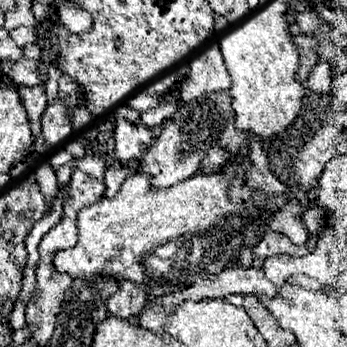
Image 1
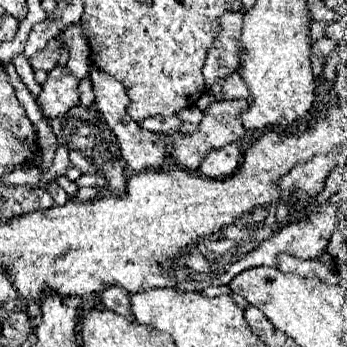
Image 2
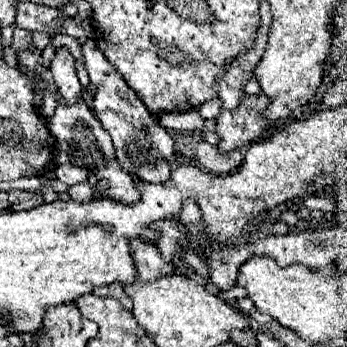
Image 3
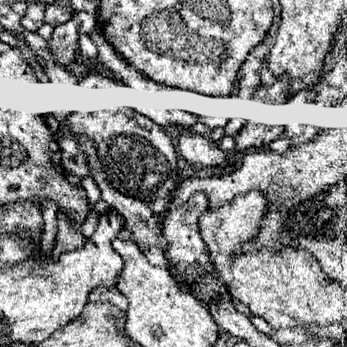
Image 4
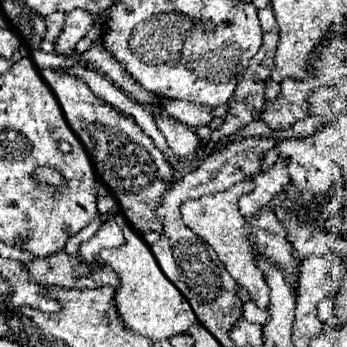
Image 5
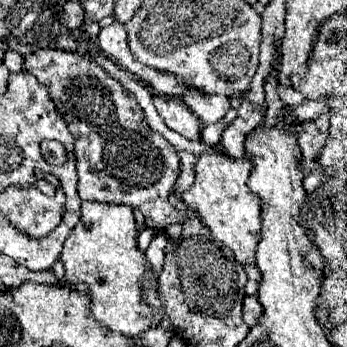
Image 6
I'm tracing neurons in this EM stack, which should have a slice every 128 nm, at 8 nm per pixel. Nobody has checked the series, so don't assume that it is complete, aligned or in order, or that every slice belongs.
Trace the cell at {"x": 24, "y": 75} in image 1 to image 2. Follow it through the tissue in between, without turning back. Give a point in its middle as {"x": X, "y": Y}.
{"x": 47, "y": 60}

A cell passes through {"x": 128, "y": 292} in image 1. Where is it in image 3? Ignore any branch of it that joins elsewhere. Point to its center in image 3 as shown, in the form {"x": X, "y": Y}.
{"x": 115, "y": 291}

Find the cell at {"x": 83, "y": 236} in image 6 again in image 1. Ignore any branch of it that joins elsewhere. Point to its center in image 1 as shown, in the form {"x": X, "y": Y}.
{"x": 219, "y": 336}

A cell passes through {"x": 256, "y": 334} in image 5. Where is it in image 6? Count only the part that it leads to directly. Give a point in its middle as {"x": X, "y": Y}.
{"x": 253, "y": 309}

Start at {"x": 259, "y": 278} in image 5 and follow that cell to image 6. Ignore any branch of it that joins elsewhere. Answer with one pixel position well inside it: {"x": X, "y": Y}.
{"x": 226, "y": 206}

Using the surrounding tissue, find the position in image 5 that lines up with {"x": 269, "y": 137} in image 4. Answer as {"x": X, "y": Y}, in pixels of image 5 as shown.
{"x": 265, "y": 132}

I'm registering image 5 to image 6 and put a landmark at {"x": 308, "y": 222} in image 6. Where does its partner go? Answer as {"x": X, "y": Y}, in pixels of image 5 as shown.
{"x": 300, "y": 227}

